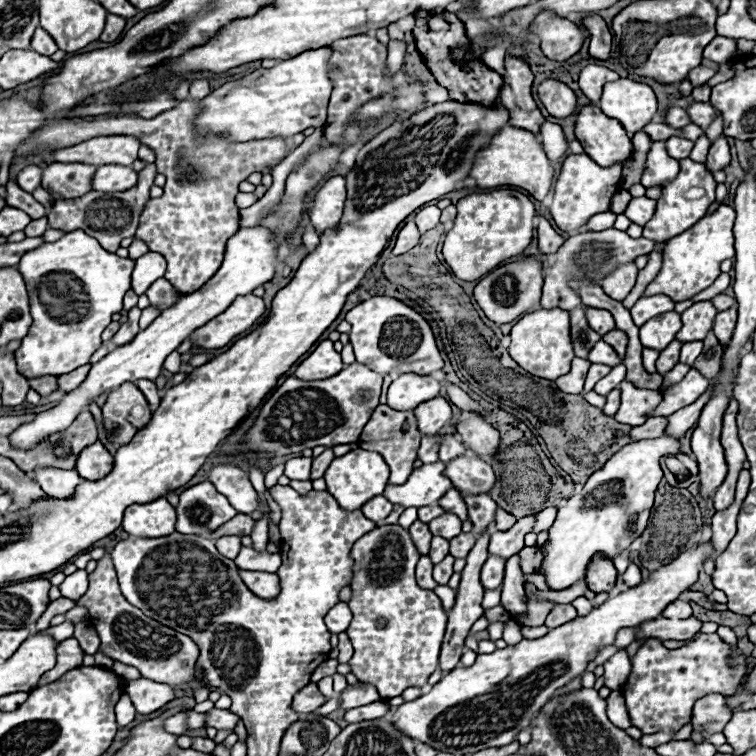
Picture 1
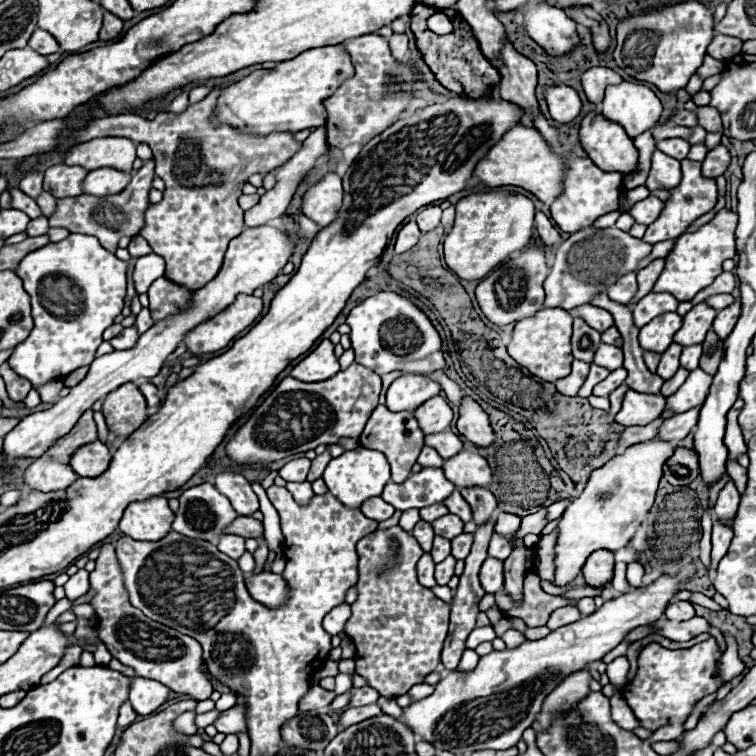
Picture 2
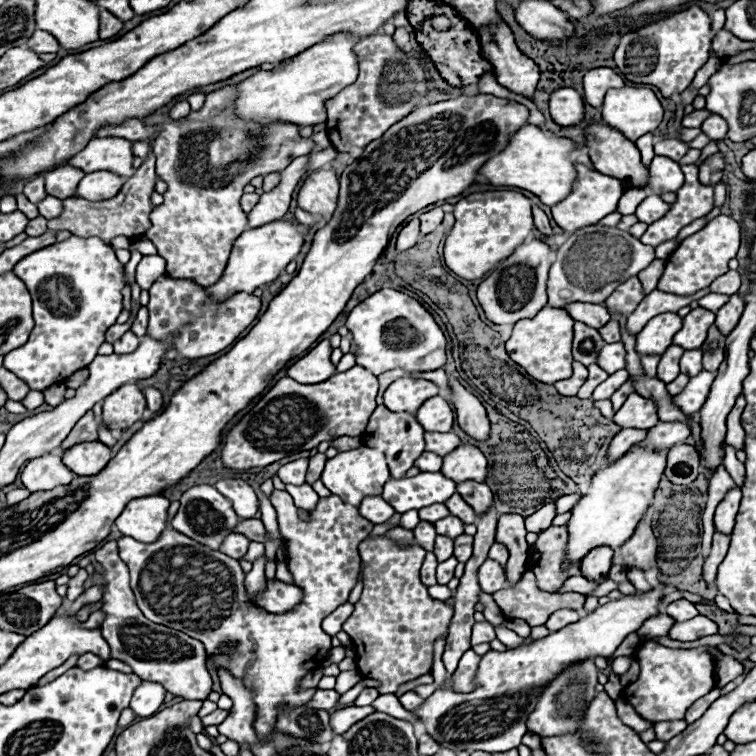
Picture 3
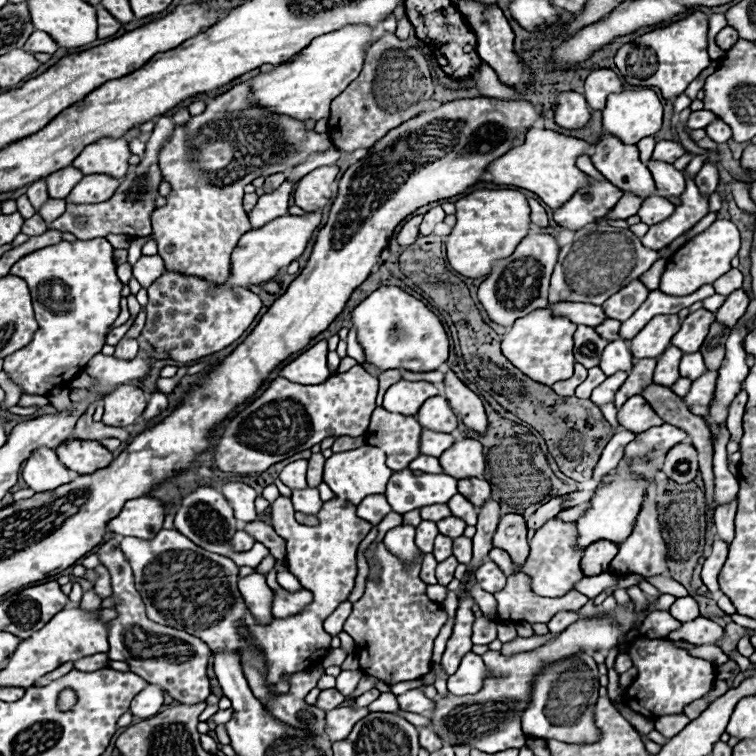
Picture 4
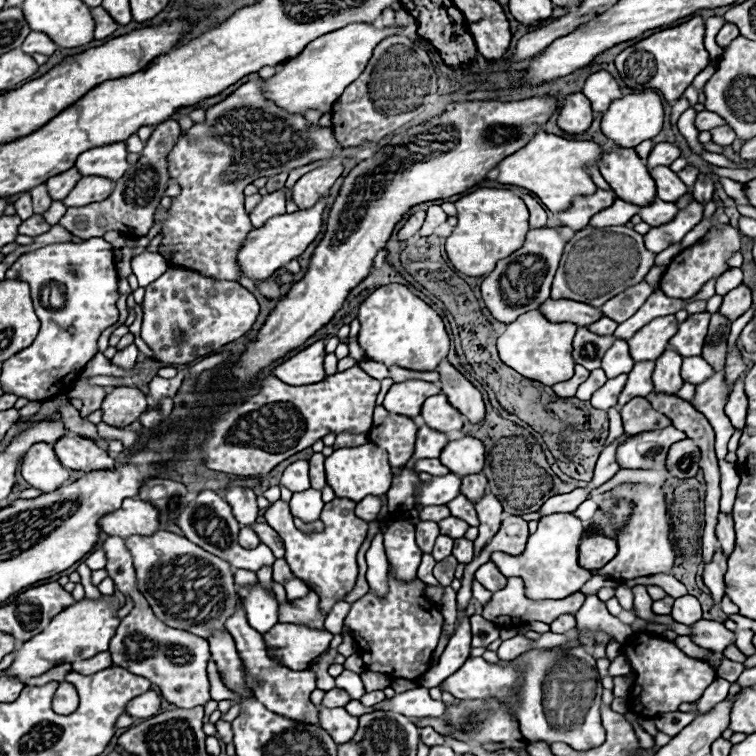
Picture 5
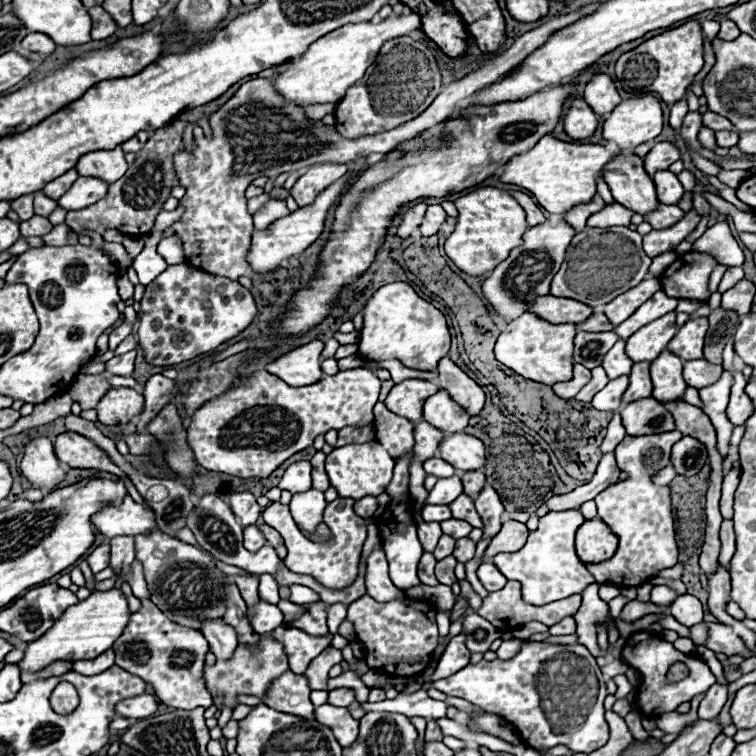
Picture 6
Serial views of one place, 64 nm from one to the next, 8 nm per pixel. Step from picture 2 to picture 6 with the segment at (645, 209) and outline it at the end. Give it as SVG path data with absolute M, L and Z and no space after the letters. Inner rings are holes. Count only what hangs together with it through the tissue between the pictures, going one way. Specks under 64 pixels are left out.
M660 204L660 208L656 208L654 212L650 212L646 218L646 222L650 222L656 230L664 230L674 226L678 220L684 218L684 210L680 210L678 206L668 206L668 204Z

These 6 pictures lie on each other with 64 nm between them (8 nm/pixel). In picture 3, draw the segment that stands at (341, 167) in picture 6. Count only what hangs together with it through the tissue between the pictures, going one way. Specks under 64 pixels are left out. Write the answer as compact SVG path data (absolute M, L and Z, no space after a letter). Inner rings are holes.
M320 168L306 176L300 192L298 206L306 212L320 214L324 220L334 212L338 202L338 176L332 168Z

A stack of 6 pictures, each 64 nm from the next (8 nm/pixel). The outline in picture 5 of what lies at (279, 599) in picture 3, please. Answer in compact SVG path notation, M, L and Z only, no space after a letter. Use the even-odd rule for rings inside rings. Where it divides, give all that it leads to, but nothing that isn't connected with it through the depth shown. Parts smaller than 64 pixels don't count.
M310 592L310 596L302 600L288 602L280 606L280 622L288 624L304 624L312 630L324 630L324 614L320 610L320 598L316 592Z

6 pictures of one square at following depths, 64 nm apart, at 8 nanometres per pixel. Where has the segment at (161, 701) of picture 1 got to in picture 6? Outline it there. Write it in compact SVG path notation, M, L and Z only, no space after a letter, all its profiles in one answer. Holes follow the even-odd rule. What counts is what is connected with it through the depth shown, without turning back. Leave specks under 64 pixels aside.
M140 694L132 698L124 698L116 704L116 712L122 718L132 718L132 720L142 720L148 718L156 712L158 700L152 694Z

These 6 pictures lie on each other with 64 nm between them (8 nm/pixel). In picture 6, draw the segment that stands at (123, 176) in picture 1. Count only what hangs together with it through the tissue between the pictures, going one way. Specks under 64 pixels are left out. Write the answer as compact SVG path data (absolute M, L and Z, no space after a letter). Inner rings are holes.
M80 176L72 188L58 200L58 204L70 212L70 210L82 210L88 208L90 204L96 204L106 196L108 192L108 182L92 178L92 176Z

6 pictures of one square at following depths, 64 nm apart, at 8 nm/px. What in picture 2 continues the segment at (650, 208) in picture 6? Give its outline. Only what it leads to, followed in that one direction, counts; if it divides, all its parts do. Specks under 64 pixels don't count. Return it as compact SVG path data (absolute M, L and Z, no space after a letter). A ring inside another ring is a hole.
M588 114L582 118L580 124L580 142L586 150L588 158L604 172L620 172L622 176L638 172L638 150L634 148L632 140L626 136L624 128L606 120L602 114Z

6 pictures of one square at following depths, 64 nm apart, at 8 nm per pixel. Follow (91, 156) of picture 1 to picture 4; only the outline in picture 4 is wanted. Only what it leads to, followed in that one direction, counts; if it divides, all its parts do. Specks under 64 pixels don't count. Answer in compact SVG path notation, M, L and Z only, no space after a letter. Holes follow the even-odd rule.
M124 138L118 140L98 140L84 148L74 160L74 168L84 174L108 174L114 178L122 178L128 172L128 142Z

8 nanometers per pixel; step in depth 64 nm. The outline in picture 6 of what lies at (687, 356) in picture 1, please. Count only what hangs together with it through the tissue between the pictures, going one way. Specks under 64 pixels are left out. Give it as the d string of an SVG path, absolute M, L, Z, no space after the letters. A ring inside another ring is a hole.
M686 360L684 362L684 380L692 388L706 388L714 384L722 376L724 368L718 364L710 364L708 360Z

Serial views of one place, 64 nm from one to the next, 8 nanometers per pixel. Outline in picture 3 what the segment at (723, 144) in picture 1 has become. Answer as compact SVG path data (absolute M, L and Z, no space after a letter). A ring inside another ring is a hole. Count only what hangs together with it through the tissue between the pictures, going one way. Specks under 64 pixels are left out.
M718 154L710 156L708 160L704 160L700 164L700 172L698 172L698 180L702 184L708 184L708 186L716 186L720 180L722 180L722 172L724 172L724 160Z

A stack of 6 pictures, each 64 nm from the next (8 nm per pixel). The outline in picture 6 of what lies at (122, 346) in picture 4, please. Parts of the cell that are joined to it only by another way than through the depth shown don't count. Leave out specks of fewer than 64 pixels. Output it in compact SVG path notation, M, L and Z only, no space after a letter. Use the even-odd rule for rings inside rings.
M132 350L128 354L122 354L122 356L114 356L106 362L106 372L114 374L114 376L132 376L134 358L136 358L136 350Z

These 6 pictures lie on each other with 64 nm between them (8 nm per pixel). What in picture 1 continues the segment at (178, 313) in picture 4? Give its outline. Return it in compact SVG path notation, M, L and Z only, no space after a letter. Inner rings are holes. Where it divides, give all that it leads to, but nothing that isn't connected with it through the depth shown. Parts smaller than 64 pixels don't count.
M164 278L162 280L156 280L148 290L146 290L146 296L150 298L150 304L154 308L158 308L160 312L164 312L166 308L174 306L178 300L180 300L180 292L170 284L166 282ZM252 294L238 296L226 312L218 314L212 322L196 328L190 336L192 348L202 348L202 350L214 350L226 346L234 336L250 330L256 320L264 314L266 306L264 300Z

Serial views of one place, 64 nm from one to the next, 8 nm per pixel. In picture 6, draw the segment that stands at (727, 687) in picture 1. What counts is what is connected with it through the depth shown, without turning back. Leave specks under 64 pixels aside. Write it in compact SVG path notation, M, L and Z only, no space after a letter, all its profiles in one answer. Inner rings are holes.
M636 632L632 634L630 640L626 640L626 646L622 650L622 658L634 668L640 672L642 676L642 684L640 684L640 690L638 690L638 706L642 710L644 716L652 716L652 714L662 714L662 712L672 712L676 710L682 702L690 702L696 694L702 694L706 692L714 682L714 674L710 672L708 664L702 660L702 658L696 658L696 656L686 656L682 654L680 650L676 650L670 642L666 640L660 640L658 636L652 636L648 632ZM676 662L684 662L688 668L690 668L690 674L688 678L684 678L682 682L678 684L668 684L666 682L666 674L668 674L668 668Z

